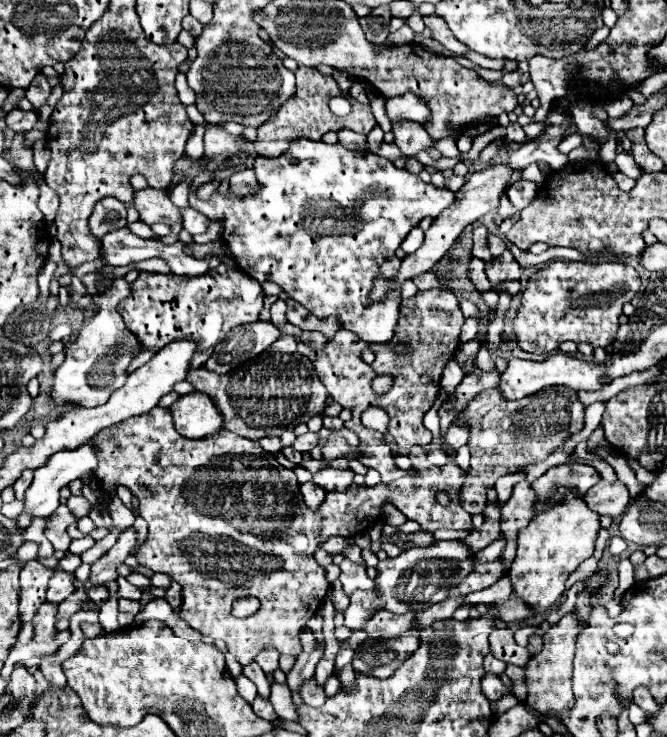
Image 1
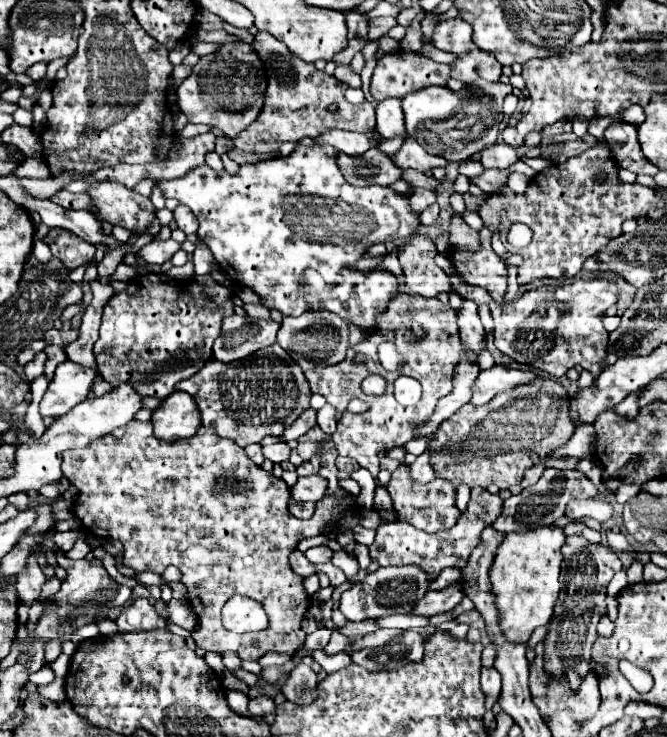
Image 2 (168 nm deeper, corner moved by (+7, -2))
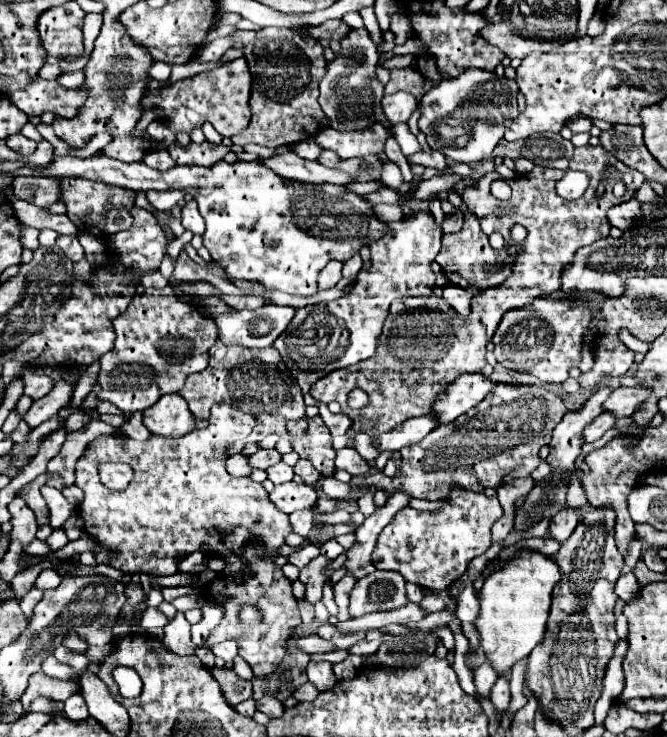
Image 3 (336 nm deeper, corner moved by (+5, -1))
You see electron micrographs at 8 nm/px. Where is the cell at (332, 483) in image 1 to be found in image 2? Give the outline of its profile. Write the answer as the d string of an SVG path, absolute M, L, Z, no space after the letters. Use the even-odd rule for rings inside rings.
M319 474L303 476L293 488L289 488L293 502L319 502L325 496L325 490L327 480L323 480Z

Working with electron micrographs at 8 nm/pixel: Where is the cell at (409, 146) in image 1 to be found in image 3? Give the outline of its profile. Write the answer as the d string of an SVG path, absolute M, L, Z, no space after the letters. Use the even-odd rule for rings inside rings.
M399 91L383 97L383 113L391 121L391 125L405 123L415 109L417 109L417 99L411 97L411 93Z

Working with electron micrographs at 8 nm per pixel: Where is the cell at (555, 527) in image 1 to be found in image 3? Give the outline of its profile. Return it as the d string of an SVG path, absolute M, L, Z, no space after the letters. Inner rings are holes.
M519 549L517 555L499 571L491 573L481 589L481 619L477 629L481 633L481 649L499 675L511 671L513 663L529 655L543 639L551 593L559 583L559 565L549 555L537 549Z

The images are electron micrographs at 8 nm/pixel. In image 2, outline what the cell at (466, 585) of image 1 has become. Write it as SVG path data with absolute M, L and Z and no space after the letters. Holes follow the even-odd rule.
M451 584L451 586L445 588L445 590L427 592L425 598L421 598L421 600L417 600L417 602L413 604L411 614L431 618L431 616L435 616L435 614L443 614L443 612L453 610L453 608L457 606L457 602L461 602L461 598L463 598L461 586Z

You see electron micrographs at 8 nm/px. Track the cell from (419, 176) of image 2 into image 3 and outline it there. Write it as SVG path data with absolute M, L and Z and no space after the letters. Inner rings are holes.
M389 161L383 165L383 175L381 175L380 181L383 181L387 187L399 189L403 185L403 173L399 171L399 167L395 163Z

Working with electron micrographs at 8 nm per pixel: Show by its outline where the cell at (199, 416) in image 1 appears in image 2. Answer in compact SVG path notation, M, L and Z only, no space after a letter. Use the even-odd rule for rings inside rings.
M173 392L163 398L157 410L153 410L151 424L153 436L173 442L177 438L191 438L199 430L201 420L193 398L189 398L185 392Z

